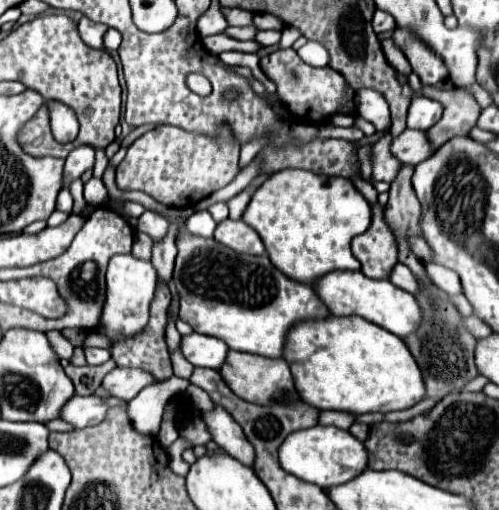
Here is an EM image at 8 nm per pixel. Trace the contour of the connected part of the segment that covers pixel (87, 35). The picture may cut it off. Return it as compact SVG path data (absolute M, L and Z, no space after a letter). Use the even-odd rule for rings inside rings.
M85 16L79 20L79 34L81 34L83 42L95 50L105 50L105 46L103 46L103 34L105 32L107 32L107 26L103 26L103 24L91 22Z

